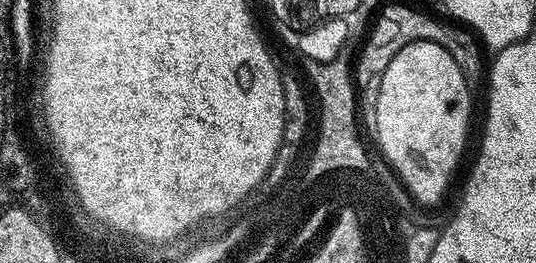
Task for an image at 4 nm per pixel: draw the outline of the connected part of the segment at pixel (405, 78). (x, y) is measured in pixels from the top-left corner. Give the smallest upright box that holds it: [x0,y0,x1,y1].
[375,42,471,204]

